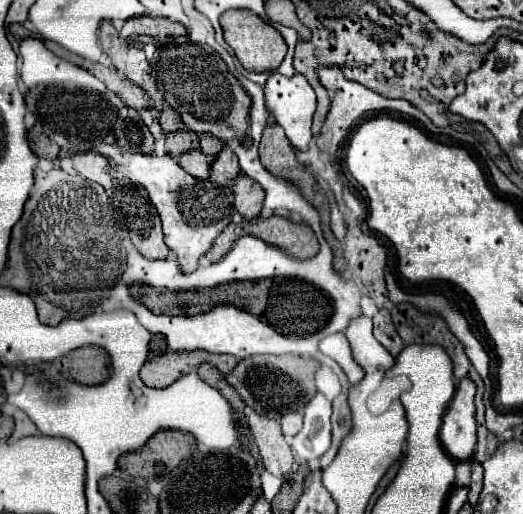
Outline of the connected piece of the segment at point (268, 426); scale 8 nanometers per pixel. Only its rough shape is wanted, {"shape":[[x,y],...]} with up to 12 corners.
{"shape":[[252,414],[246,424],[264,468],[286,478],[294,454],[280,422]]}

